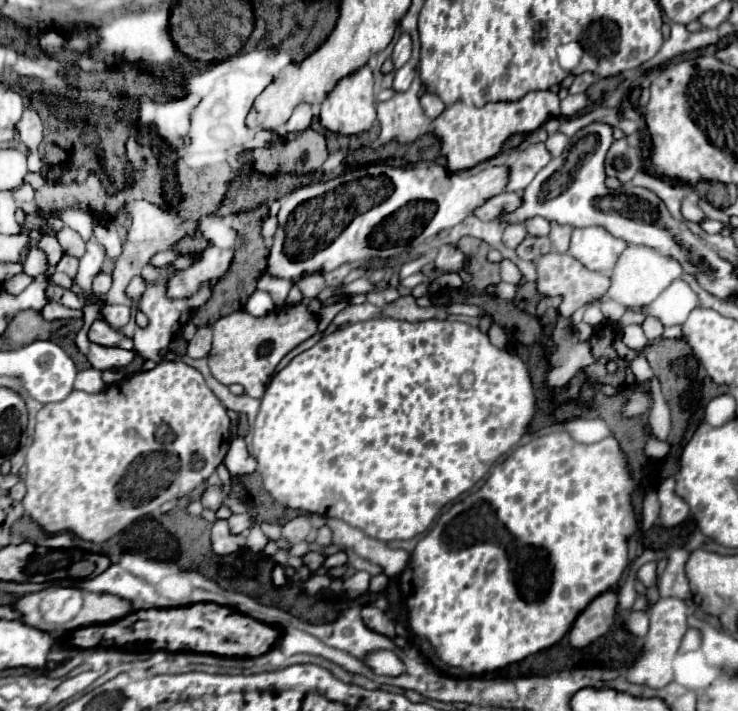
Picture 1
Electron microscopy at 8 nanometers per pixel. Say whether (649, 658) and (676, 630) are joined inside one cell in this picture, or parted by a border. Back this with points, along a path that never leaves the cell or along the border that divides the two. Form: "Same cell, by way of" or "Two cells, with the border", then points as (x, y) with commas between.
Same cell, by way of (666, 648)

